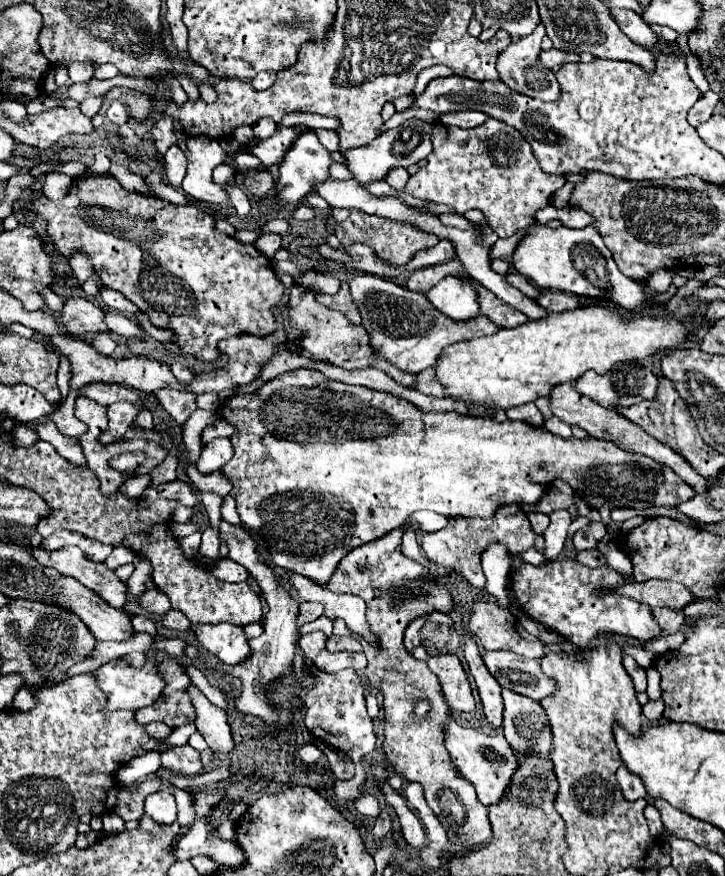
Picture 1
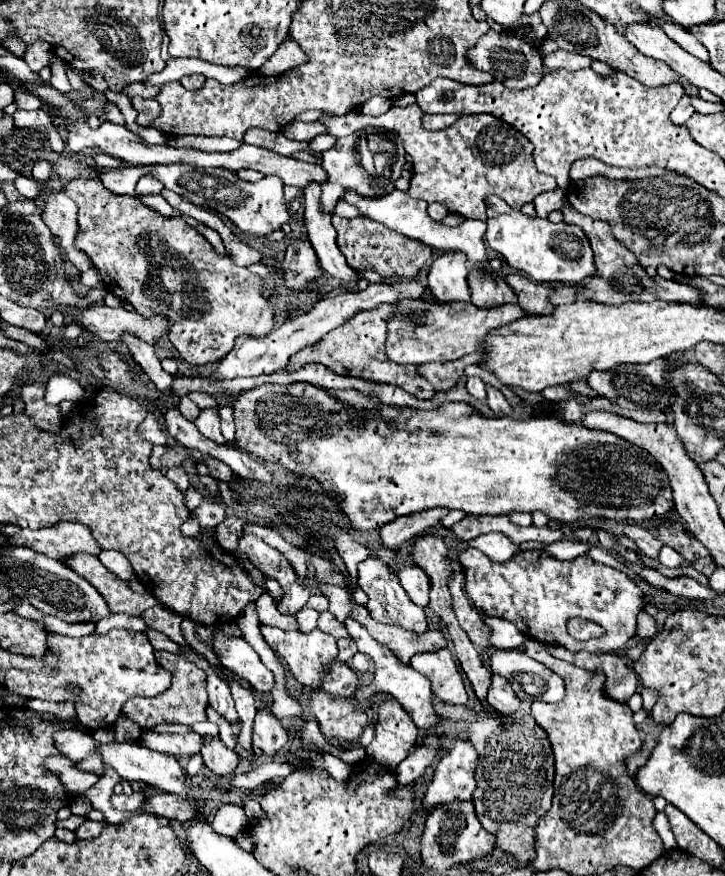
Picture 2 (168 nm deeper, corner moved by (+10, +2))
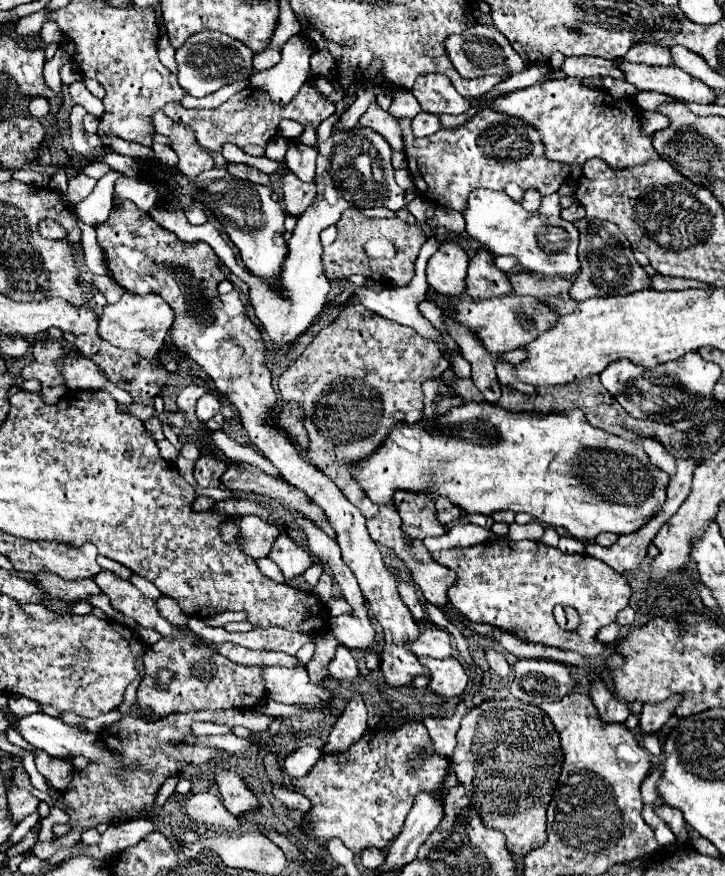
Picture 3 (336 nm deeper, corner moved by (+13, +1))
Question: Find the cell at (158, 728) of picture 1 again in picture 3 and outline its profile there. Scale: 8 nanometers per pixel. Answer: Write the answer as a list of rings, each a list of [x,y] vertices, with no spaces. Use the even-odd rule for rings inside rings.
[[[196,722],[194,724],[194,732],[198,736],[214,736],[214,734],[228,734],[230,728],[228,726],[216,726],[216,724],[210,724],[210,722]]]

